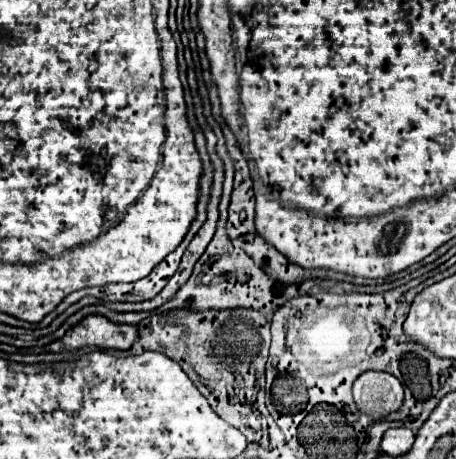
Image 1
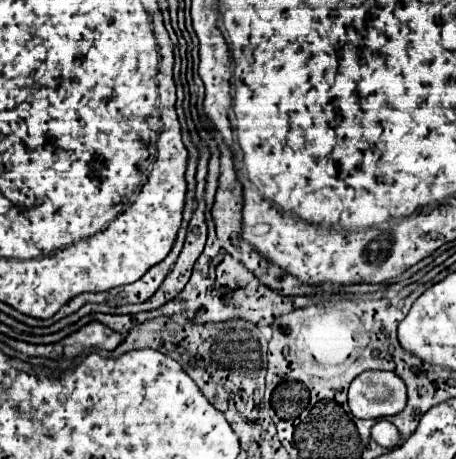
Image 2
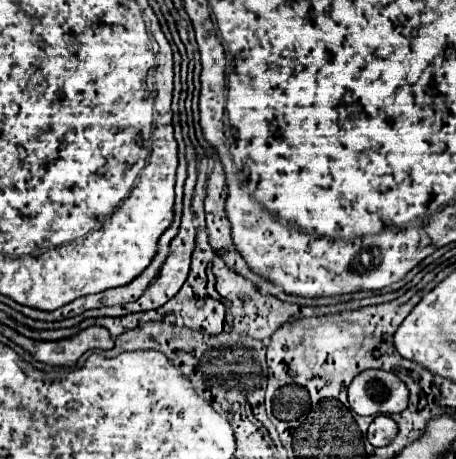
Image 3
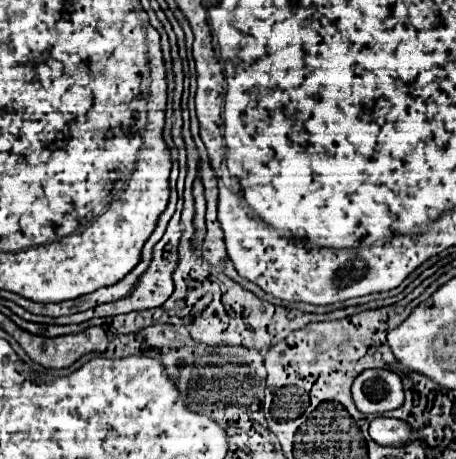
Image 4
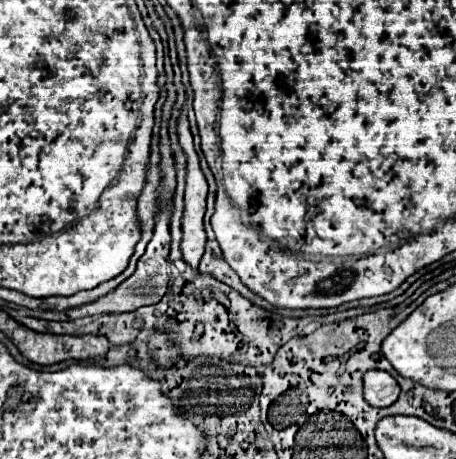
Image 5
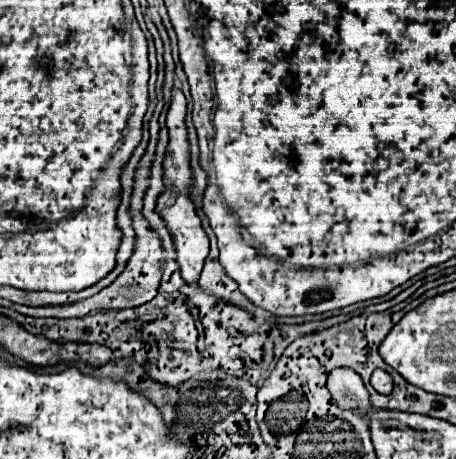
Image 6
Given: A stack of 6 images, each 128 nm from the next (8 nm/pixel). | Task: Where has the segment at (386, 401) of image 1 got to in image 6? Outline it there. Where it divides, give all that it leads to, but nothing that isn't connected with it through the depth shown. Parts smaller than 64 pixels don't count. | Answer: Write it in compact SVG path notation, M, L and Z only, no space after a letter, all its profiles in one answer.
M374 370L370 384L372 384L374 390L380 392L380 394L388 394L388 392L392 390L392 378L390 378L390 374L384 372L384 370Z

